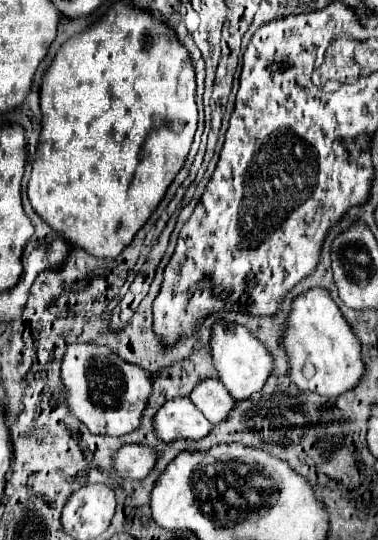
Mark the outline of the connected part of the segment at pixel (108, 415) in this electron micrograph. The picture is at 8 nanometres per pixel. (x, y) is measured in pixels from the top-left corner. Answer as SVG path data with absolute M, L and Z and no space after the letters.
M71 344L63 358L61 378L69 392L69 408L91 432L125 436L141 424L143 410L151 396L151 378L135 364L121 360L107 346Z

